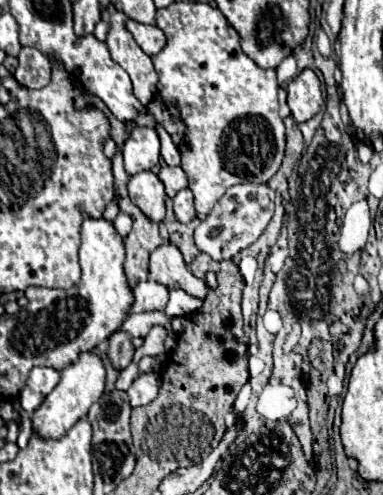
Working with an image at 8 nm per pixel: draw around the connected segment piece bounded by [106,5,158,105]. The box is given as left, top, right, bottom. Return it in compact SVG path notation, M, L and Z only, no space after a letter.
M114 5L108 9L110 29L108 29L106 45L112 59L120 67L124 67L126 73L130 75L132 85L134 85L134 95L138 97L142 105L146 105L156 91L158 77L156 77L150 57L136 45L132 33L126 29L126 21L128 21L128 15L124 15Z

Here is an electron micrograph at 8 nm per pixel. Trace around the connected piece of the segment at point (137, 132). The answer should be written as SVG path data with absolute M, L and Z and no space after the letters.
M136 125L124 143L124 167L134 175L152 169L160 161L160 139L156 127Z

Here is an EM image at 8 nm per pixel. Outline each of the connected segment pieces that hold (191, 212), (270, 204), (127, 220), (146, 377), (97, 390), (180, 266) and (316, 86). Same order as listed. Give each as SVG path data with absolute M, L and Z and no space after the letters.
M182 189L176 197L174 197L174 215L180 223L190 223L196 217L196 209L192 203L192 191L190 189Z
M238 183L232 185L224 197L212 207L208 217L198 225L194 233L196 247L202 253L208 253L214 261L228 261L234 259L242 249L254 243L260 233L266 229L274 213L274 191L268 183Z
M120 211L118 217L116 217L116 221L114 221L114 227L116 227L116 231L118 231L122 237L126 237L128 229L132 229L132 217L130 217L128 213Z
M144 373L128 389L130 405L132 407L144 407L156 399L158 391L160 391L160 377L156 373Z
M96 349L80 353L78 361L62 369L62 379L56 385L56 389L44 399L40 409L32 415L32 427L40 437L62 437L78 419L82 419L90 405L96 403L106 387L106 369Z
M172 243L160 245L150 255L150 281L156 281L170 291L182 289L196 299L206 297L206 283L190 273L188 265L182 259L182 253Z
M304 69L288 85L288 107L298 123L312 119L322 109L320 79L312 69Z

